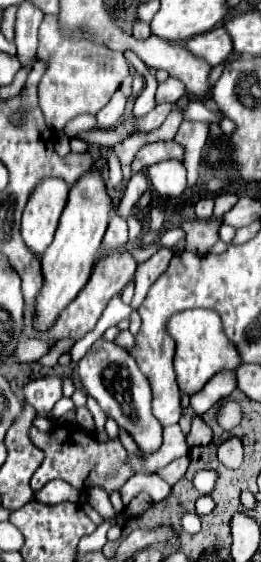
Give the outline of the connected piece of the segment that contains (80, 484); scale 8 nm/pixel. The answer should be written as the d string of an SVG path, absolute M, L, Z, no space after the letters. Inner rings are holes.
M59 425L53 429L53 433L41 433L37 427L29 429L29 437L35 447L39 447L45 453L43 463L33 473L30 486L34 491L40 490L49 479L63 479L71 483L75 489L89 489L89 487L103 487L109 493L113 489L119 489L133 473L125 469L125 457L127 451L117 441L97 441L89 433L85 433L79 425Z

